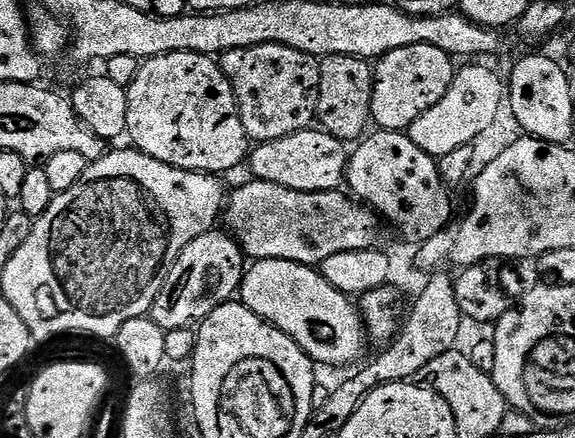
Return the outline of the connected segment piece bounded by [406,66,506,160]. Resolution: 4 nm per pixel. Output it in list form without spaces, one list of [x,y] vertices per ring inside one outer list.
[[[466,66],[453,75],[451,86],[443,98],[416,118],[406,130],[407,134],[423,153],[439,160],[456,148],[470,144],[476,136],[487,130],[505,98],[505,83],[492,69],[486,66]]]

